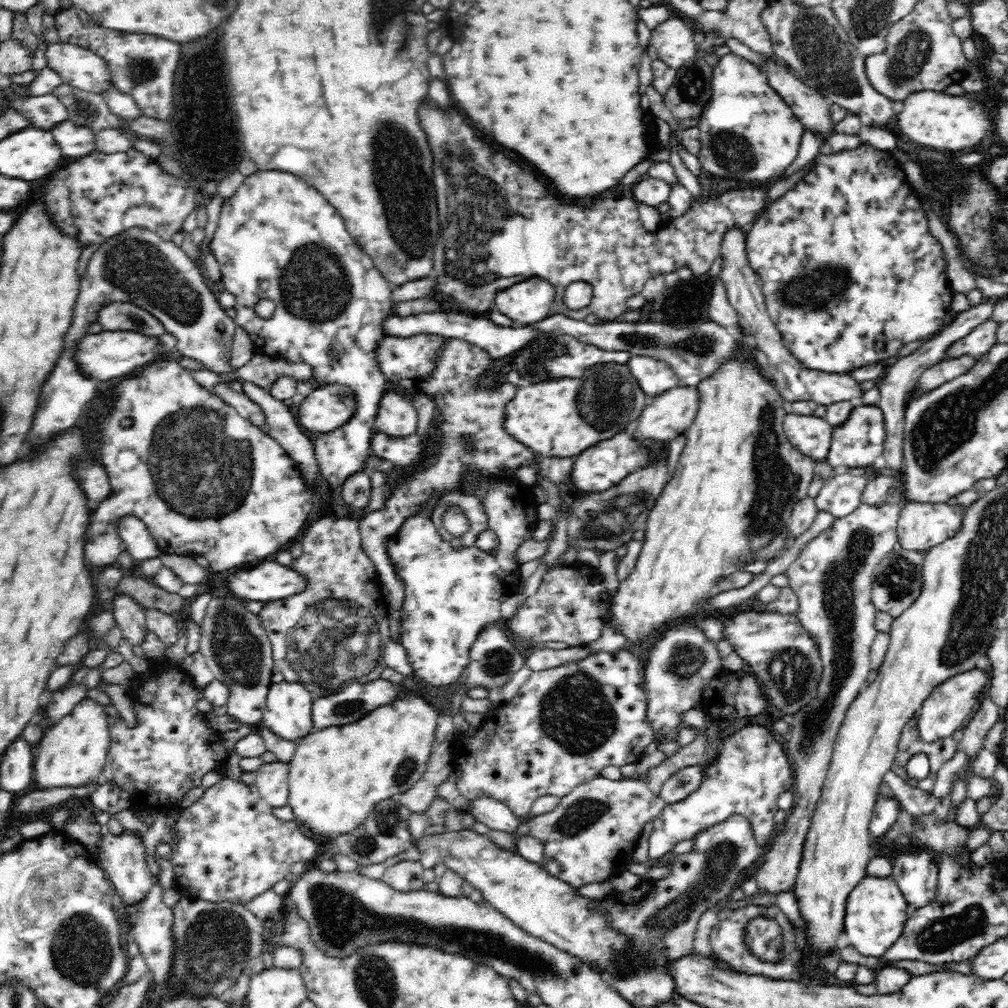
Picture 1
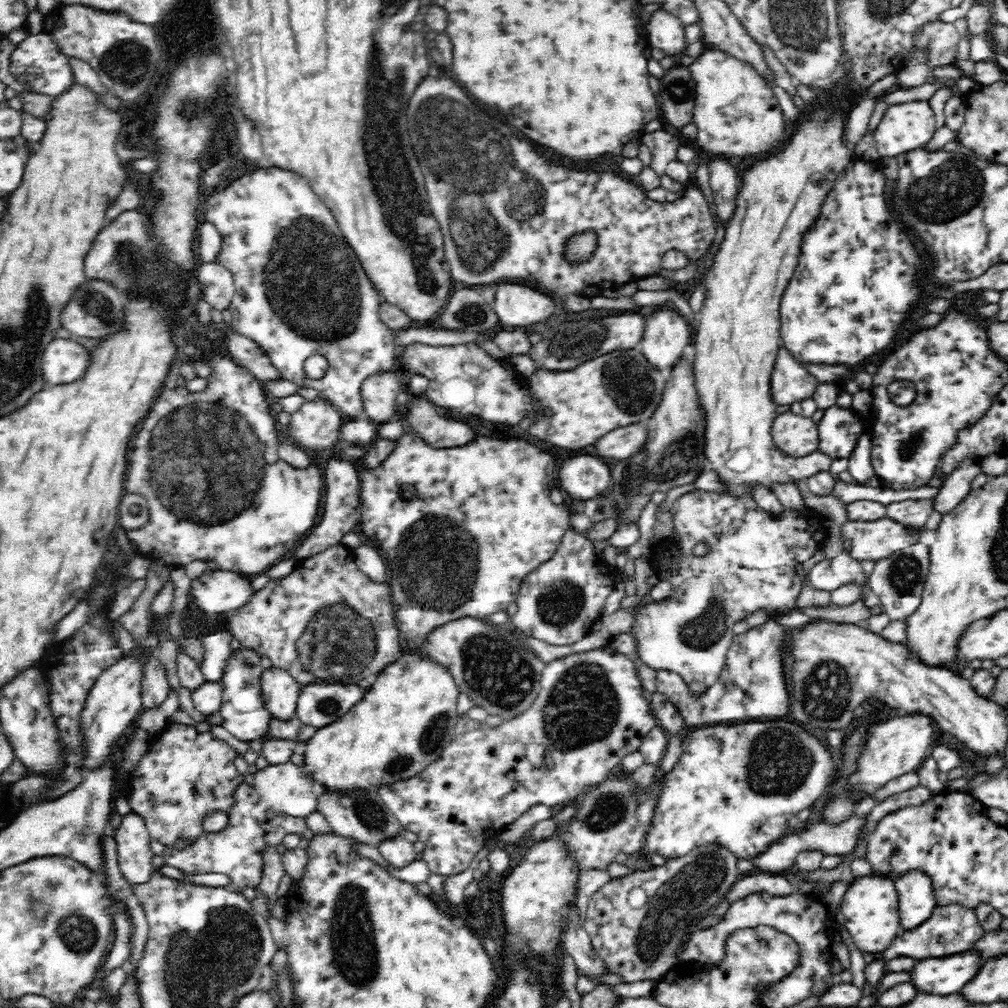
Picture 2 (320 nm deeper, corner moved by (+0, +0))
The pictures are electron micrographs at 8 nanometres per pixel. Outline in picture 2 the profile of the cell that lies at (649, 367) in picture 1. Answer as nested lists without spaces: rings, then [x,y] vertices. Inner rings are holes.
[[[666,308],[649,314],[645,318],[643,338],[637,348],[658,372],[668,376],[672,368],[676,366],[676,362],[684,357],[685,352],[690,350],[691,345],[691,332],[686,323],[686,318],[678,314],[677,310]]]

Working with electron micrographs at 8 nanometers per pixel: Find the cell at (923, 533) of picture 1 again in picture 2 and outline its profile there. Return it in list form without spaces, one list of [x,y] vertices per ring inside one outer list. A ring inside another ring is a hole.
[[[890,517],[848,521],[842,526],[842,546],[854,559],[877,561],[902,548],[920,543],[924,527],[910,527]]]

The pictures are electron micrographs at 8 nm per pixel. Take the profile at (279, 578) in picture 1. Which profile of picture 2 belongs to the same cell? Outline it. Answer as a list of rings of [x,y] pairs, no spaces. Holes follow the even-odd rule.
[[[210,567],[191,582],[190,596],[202,612],[222,614],[246,606],[254,596],[253,577]]]

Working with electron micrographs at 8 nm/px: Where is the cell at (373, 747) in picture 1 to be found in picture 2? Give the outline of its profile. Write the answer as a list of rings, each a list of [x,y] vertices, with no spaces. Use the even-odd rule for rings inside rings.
[[[402,653],[394,664],[378,676],[375,686],[367,691],[357,707],[350,708],[346,715],[333,724],[316,729],[308,739],[303,740],[306,745],[303,770],[307,778],[323,791],[346,795],[358,790],[378,791],[386,784],[416,776],[427,764],[440,758],[442,750],[452,739],[460,716],[457,712],[460,693],[444,667],[423,654]]]

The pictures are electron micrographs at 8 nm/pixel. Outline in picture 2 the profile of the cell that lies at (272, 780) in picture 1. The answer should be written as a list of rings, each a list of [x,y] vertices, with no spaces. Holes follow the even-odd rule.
[[[286,762],[277,765],[266,765],[249,778],[249,783],[265,802],[269,809],[280,815],[307,819],[310,814],[317,811],[317,802],[323,794],[321,787],[307,778],[303,767]]]

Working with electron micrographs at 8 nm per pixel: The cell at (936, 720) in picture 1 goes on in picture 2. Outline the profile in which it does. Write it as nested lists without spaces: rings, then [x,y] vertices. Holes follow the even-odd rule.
[[[908,713],[906,716],[892,718],[874,728],[873,735],[869,736],[866,751],[863,752],[860,760],[858,772],[852,778],[858,795],[862,795],[862,798],[872,796],[889,780],[914,771],[928,754],[928,748],[932,744],[932,728],[936,730],[936,726],[932,726],[934,723],[933,718],[925,713]]]

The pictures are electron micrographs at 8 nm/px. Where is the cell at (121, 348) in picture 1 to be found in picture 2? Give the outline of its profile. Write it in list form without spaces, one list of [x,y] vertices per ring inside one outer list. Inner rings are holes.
[[[56,338],[42,358],[47,386],[70,384],[82,379],[93,364],[93,353],[68,338]]]

